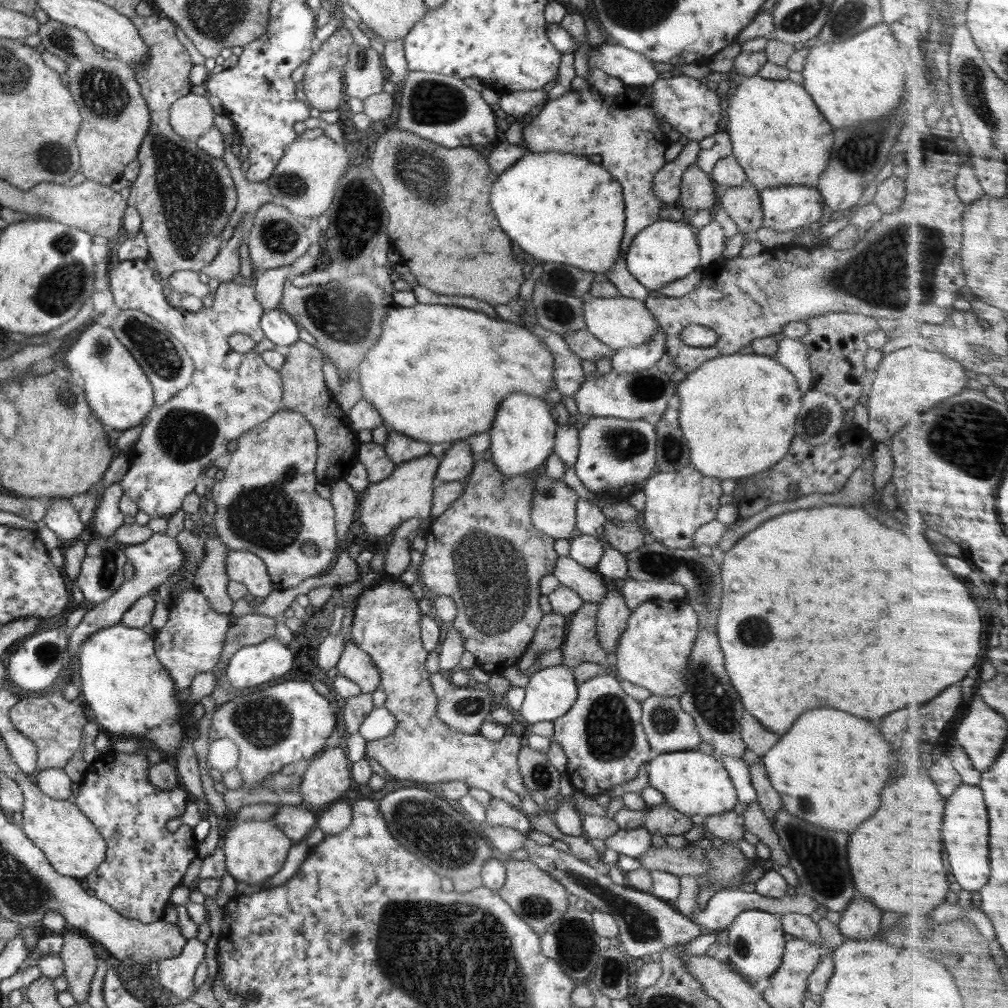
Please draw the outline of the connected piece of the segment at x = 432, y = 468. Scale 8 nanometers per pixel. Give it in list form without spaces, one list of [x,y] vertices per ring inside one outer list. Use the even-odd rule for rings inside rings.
[[[428,454],[415,458],[406,462],[401,462],[395,465],[394,470],[384,480],[377,483],[369,483],[366,489],[368,492],[362,492],[362,499],[359,501],[358,516],[362,522],[362,528],[366,534],[374,536],[378,541],[379,538],[388,536],[401,522],[410,519],[420,519],[421,521],[432,522],[431,516],[433,488],[432,480],[437,476],[437,468],[439,467],[439,460]]]

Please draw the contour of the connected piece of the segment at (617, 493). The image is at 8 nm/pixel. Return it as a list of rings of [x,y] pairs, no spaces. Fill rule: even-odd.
[[[590,416],[579,426],[579,451],[574,470],[590,492],[596,495],[601,493],[619,501],[628,500],[656,471],[655,424],[644,419],[624,420],[612,416]]]

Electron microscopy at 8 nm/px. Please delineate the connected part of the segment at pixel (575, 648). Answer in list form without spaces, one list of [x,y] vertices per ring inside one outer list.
[[[590,602],[583,603],[573,618],[566,641],[561,644],[560,650],[566,668],[573,669],[581,662],[594,662],[606,666],[611,659],[601,647],[597,639],[598,605]]]

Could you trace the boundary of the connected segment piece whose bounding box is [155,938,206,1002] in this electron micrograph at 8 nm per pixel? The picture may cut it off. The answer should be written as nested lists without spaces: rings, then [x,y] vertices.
[[[197,938],[188,939],[182,952],[174,958],[159,960],[156,985],[169,993],[176,1001],[186,1001],[198,988],[194,986],[194,973],[205,960],[206,945]]]

